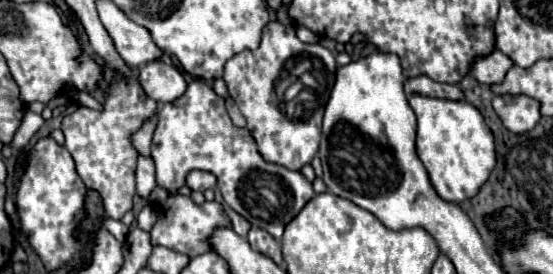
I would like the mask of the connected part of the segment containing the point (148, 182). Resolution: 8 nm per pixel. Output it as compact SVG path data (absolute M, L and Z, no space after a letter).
M139 156L137 164L137 194L141 198L149 198L149 194L155 188L155 168L153 168L153 158Z

